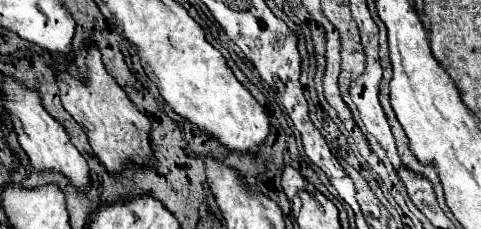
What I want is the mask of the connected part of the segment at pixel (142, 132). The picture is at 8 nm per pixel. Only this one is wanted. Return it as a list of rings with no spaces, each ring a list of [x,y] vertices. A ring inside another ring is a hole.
[[[88,44],[86,52],[88,52],[86,68],[90,72],[86,80],[80,80],[76,76],[62,76],[62,72],[56,72],[56,84],[60,88],[62,106],[84,128],[94,154],[100,158],[108,172],[120,172],[126,162],[150,164],[152,162],[152,150],[148,142],[150,120],[136,110],[126,92],[108,74],[108,70],[102,64],[102,54],[98,46]]]

